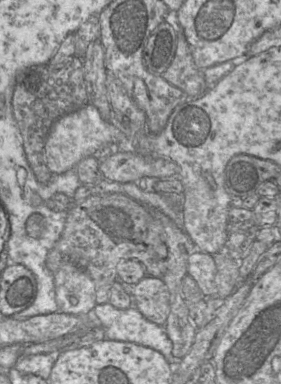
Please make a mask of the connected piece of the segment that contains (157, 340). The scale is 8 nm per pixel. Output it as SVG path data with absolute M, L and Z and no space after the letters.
M109 302L97 304L92 318L103 327L108 340L133 342L160 352L171 366L177 366L181 359L172 355L172 342L164 326L147 320L140 311L131 306L117 309Z

